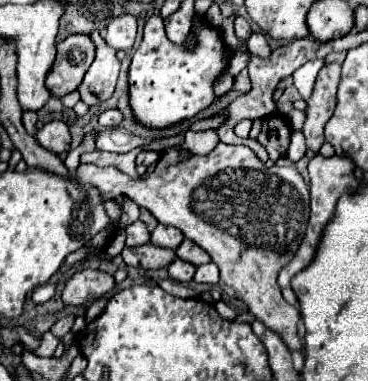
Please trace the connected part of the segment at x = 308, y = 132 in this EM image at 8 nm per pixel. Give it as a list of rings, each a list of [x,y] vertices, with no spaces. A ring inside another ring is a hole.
[[[337,61],[325,63],[317,75],[313,95],[307,101],[307,121],[303,127],[303,135],[307,141],[307,149],[311,153],[319,153],[319,147],[325,143],[323,127],[335,109],[335,93],[339,77],[341,77],[341,63]]]

